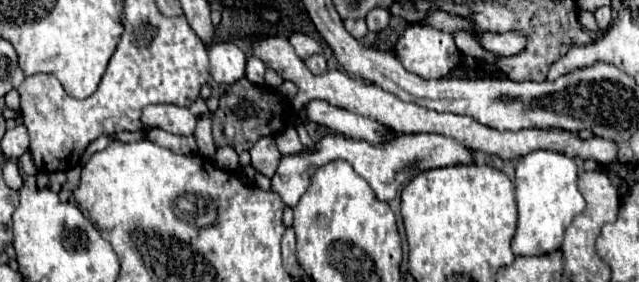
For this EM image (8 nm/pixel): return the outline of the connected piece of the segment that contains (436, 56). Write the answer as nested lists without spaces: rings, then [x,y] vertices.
[[[411,23],[401,39],[395,45],[397,59],[403,63],[403,67],[423,79],[443,79],[453,67],[461,63],[461,53],[453,43],[453,37],[445,31],[433,29],[425,23]]]

